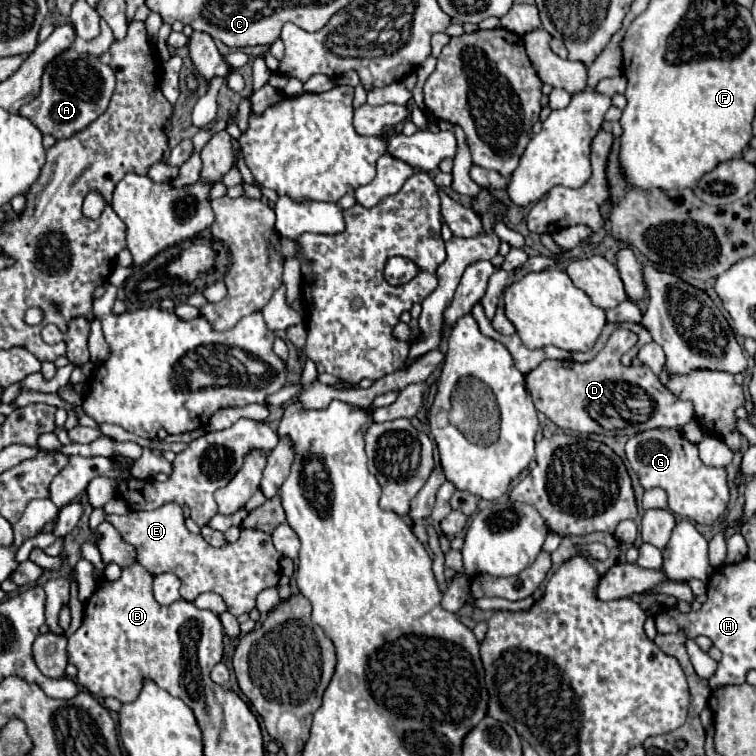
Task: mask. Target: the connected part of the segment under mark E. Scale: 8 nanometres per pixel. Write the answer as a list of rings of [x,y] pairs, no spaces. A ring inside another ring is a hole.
[[[167,503],[153,511],[131,511],[129,515],[107,515],[107,521],[119,531],[121,539],[135,547],[137,563],[141,563],[151,575],[159,573],[175,573],[181,579],[181,597],[185,601],[193,601],[197,595],[211,591],[223,597],[229,607],[229,613],[239,617],[249,613],[255,607],[255,597],[269,587],[277,587],[279,583],[279,559],[281,553],[273,547],[271,535],[259,529],[241,529],[241,537],[235,543],[225,543],[223,547],[209,545],[199,533],[191,533],[183,523],[183,513],[177,503]]]

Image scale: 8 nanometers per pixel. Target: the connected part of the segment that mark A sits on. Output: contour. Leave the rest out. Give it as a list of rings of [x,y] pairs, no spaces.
[[[67,49],[45,67],[41,93],[29,105],[23,105],[19,113],[27,117],[41,133],[53,135],[55,139],[67,139],[87,129],[107,109],[113,87],[115,73],[109,65],[89,53]]]

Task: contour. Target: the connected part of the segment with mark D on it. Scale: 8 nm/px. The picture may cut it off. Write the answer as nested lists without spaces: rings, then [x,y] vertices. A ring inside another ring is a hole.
[[[617,329],[599,355],[589,363],[575,361],[543,361],[525,375],[527,389],[535,409],[545,413],[555,425],[575,433],[627,435],[661,427],[683,427],[695,419],[693,403],[675,397],[649,367],[623,367],[621,355],[637,343],[637,335],[627,329]]]

